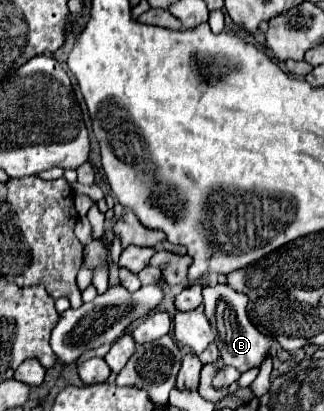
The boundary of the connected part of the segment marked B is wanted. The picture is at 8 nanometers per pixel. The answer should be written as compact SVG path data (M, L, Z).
M211 285L203 289L203 305L205 305L205 315L213 327L215 333L215 345L219 347L221 361L227 367L235 367L239 373L245 373L253 367L259 367L263 359L269 355L269 339L261 335L253 323L247 317L247 307L249 299L243 293L233 291L227 285Z

